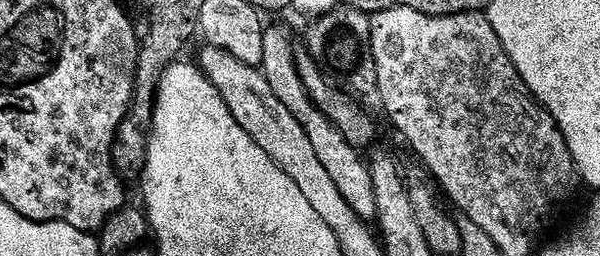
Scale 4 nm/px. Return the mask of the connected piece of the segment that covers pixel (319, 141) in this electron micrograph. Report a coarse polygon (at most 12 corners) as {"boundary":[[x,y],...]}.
{"boundary":[[270,24],[260,71],[351,211],[376,222],[375,183],[362,150],[299,79],[292,35]]}

